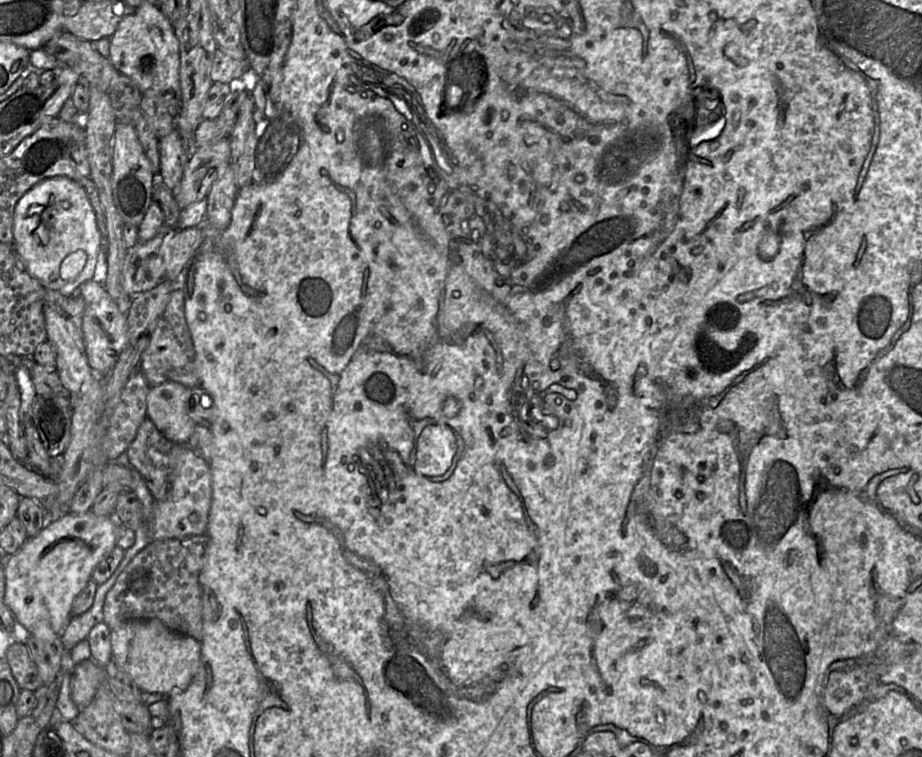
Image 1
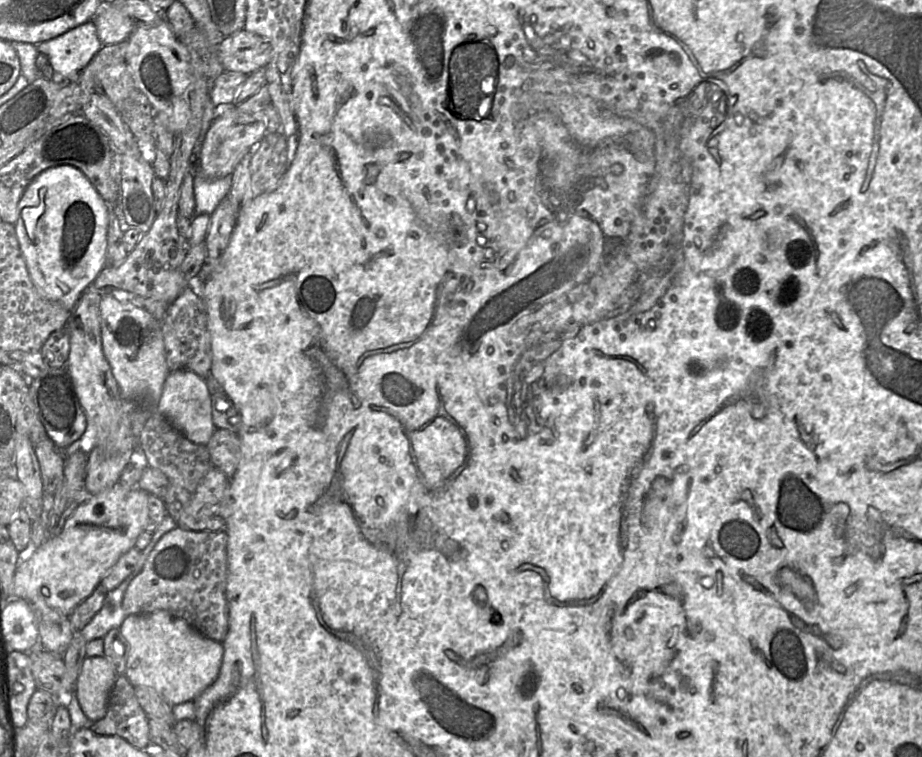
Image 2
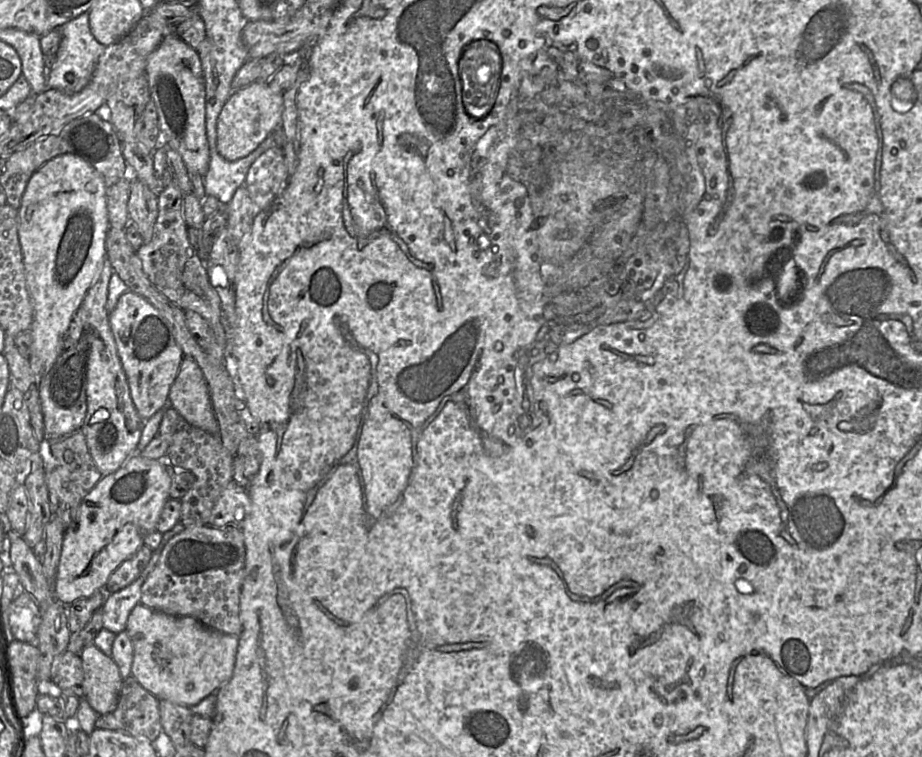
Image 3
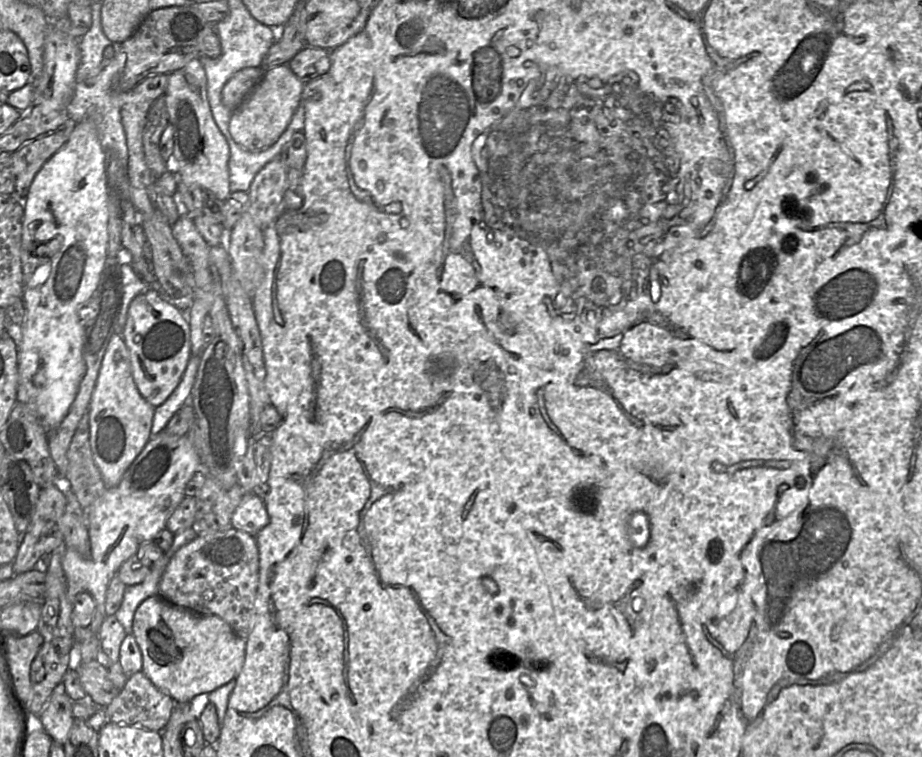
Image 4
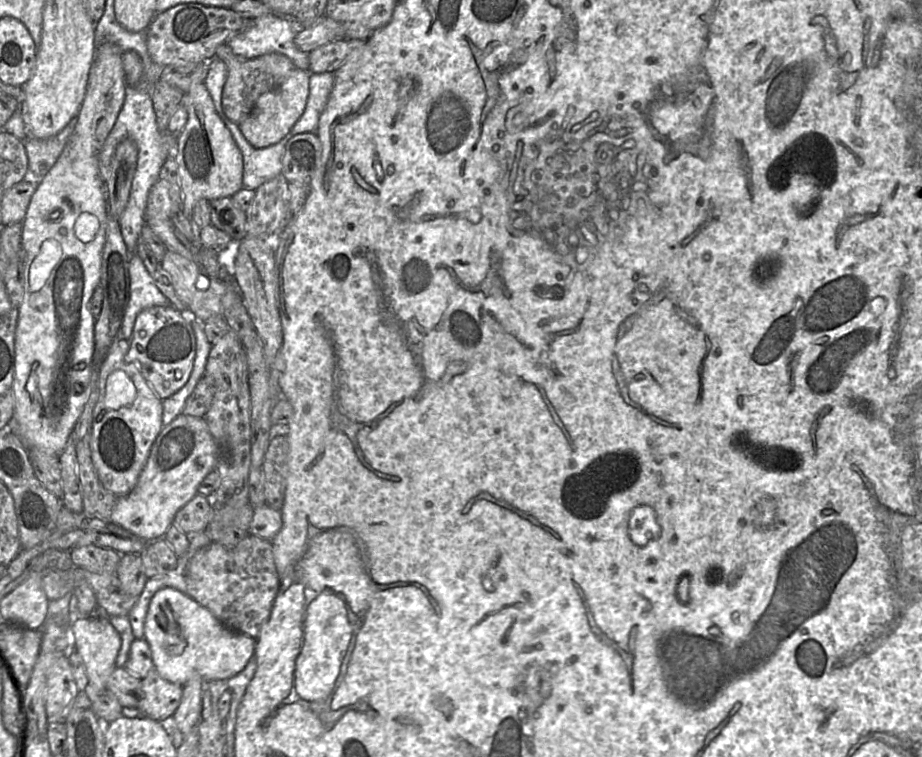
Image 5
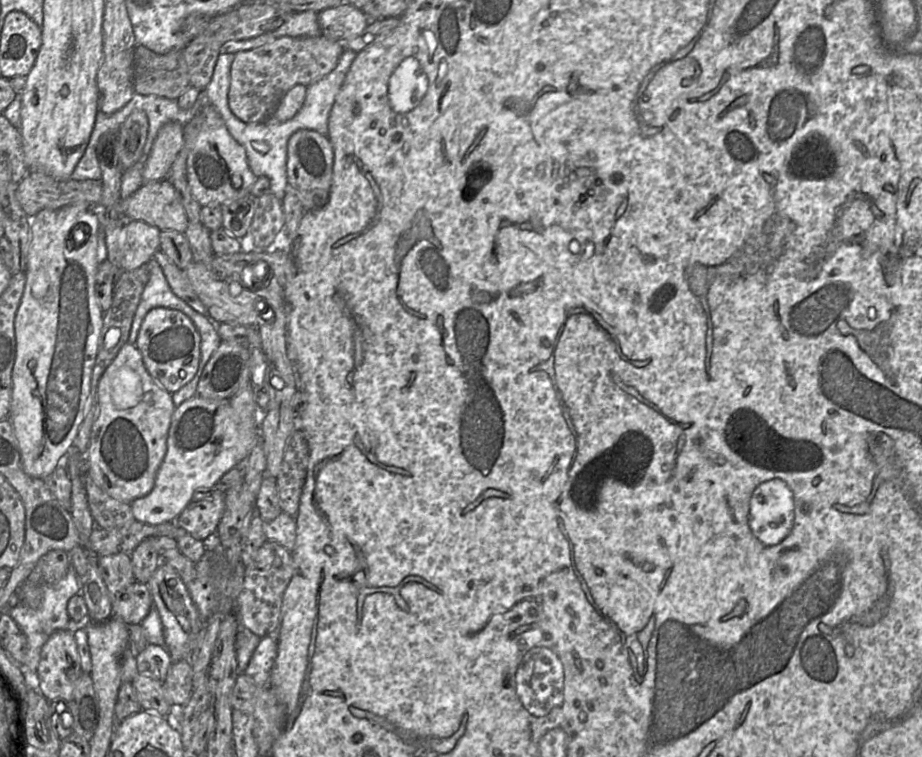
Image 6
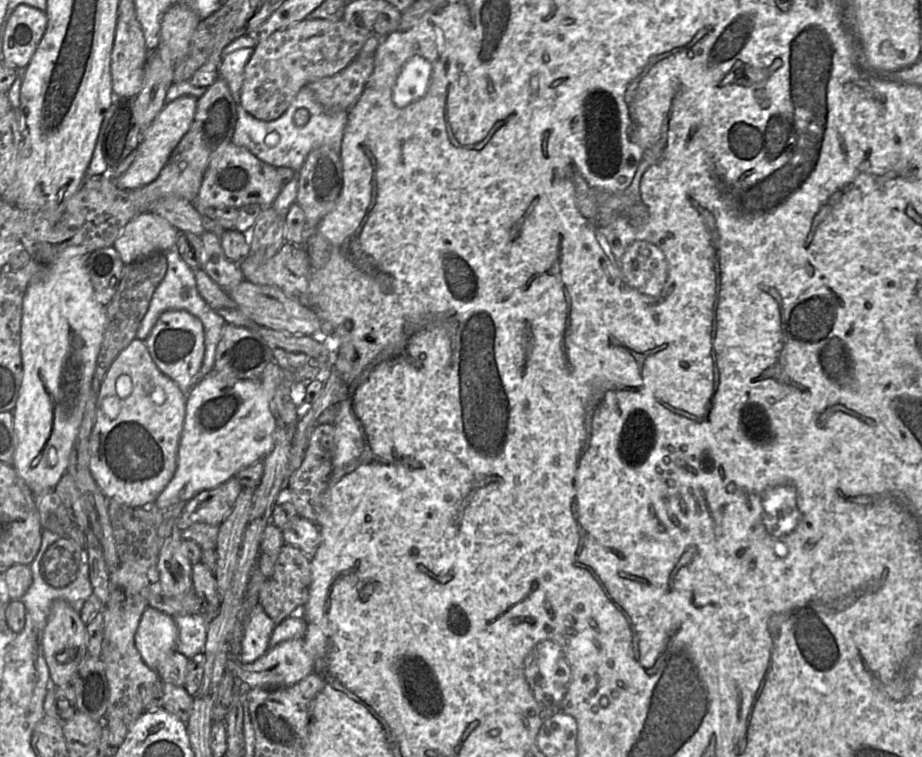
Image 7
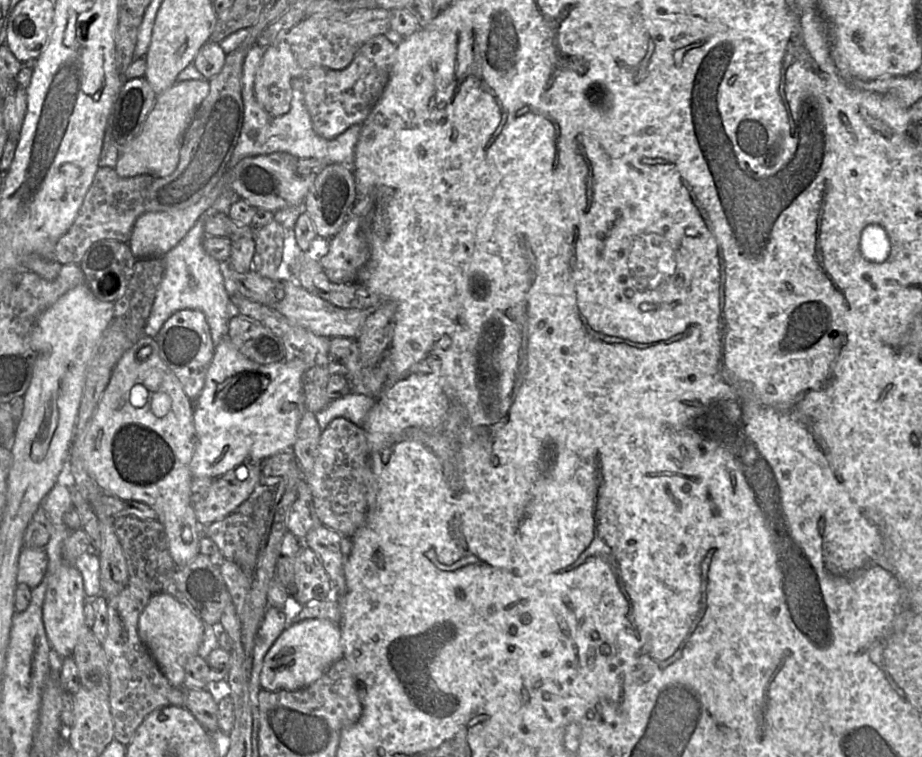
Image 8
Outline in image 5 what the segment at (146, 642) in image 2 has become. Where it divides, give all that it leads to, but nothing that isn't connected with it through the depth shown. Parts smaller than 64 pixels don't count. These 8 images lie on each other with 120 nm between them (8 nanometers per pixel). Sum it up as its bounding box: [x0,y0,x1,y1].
[143,587,256,686]

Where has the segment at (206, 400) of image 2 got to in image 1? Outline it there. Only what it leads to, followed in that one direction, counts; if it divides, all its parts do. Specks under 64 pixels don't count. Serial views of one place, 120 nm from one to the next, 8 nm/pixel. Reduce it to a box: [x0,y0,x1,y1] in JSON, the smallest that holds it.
[147,381,199,444]

